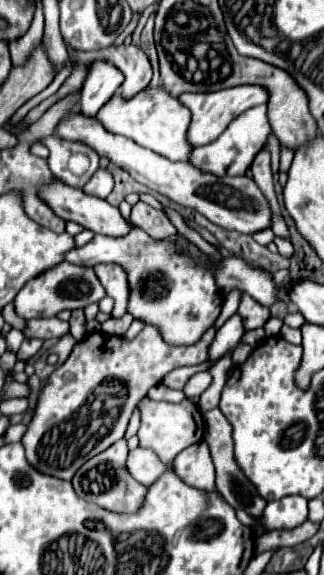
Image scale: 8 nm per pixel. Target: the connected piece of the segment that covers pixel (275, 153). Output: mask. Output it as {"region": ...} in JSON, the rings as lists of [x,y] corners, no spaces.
{"region":[[[273,133],[269,135],[267,139],[267,145],[265,145],[265,148],[268,149],[271,154],[271,167],[273,173],[275,174],[279,172],[280,143]]]}

